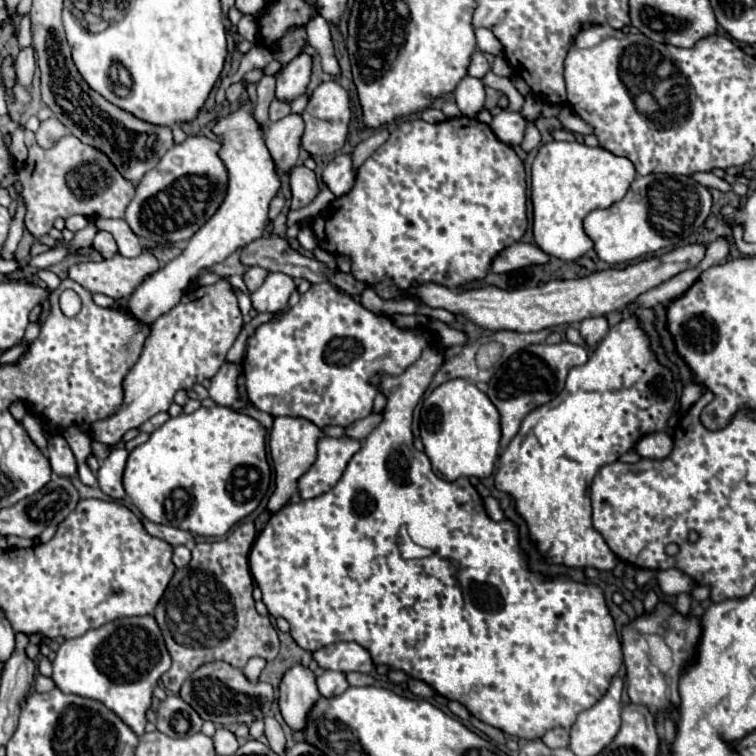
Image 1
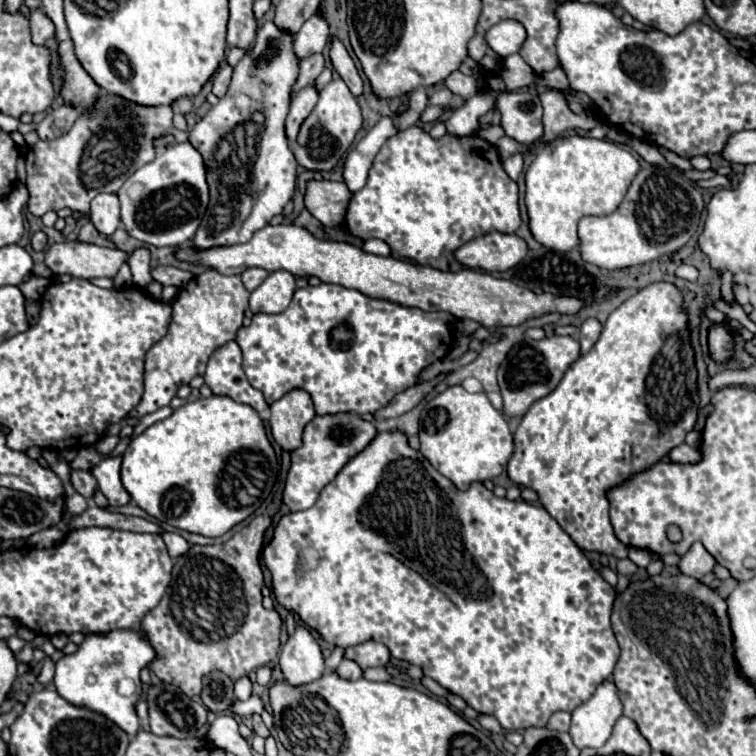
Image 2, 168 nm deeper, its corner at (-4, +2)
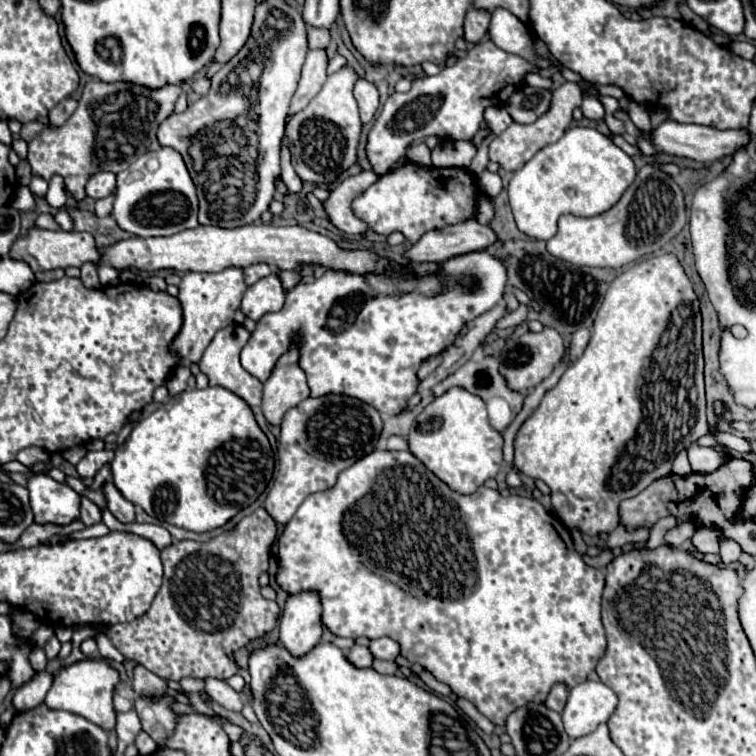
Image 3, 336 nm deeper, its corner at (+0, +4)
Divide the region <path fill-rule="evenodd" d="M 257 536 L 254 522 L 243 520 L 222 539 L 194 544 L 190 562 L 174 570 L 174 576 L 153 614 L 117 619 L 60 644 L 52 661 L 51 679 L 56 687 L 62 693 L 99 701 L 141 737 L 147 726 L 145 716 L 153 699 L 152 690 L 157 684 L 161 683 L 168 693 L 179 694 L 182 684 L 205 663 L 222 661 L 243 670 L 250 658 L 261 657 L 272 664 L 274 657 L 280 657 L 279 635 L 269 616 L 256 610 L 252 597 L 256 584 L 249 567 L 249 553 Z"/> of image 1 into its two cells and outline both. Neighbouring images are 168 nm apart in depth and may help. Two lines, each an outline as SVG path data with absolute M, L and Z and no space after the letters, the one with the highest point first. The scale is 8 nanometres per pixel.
M243 520L233 526L222 539L194 544L188 565L174 570L174 576L153 612L172 660L170 669L160 680L168 693L179 694L182 684L205 663L222 661L243 670L252 657L264 658L268 664L272 664L274 657L280 657L281 642L276 627L270 623L269 616L256 610L252 597L252 589L256 584L249 567L249 553L257 536L254 522Z
M153 614L117 619L59 646L52 661L51 679L56 687L62 693L99 701L141 737L147 726L145 716L153 699L152 690L172 664Z

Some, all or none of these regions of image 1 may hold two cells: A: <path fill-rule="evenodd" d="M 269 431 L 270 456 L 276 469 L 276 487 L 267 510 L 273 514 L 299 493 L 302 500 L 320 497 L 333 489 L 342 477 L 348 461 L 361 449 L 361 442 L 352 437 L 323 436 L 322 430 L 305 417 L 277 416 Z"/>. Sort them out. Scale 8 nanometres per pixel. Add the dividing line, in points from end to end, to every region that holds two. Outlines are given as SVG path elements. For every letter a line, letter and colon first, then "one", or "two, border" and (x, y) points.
A: two, border (322, 435), (315, 443), (315, 459), (297, 481), (297, 492)

